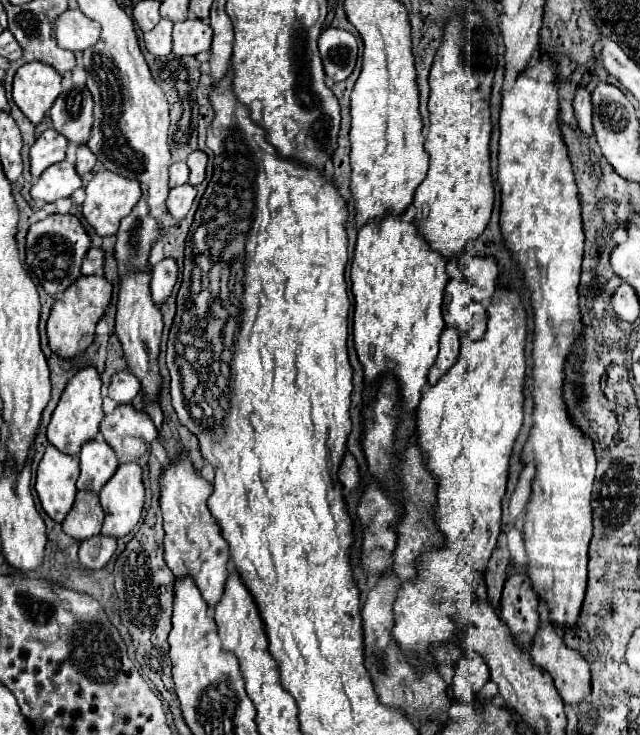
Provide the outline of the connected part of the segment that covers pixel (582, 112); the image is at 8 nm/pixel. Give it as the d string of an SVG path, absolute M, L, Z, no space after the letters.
M582 83L578 87L572 105L574 105L574 113L576 113L576 119L578 119L582 133L586 137L590 137L592 135L592 99L590 99L590 91L588 91L586 83Z

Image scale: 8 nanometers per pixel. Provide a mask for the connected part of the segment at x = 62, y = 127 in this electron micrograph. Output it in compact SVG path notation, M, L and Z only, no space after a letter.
M72 85L58 95L50 109L52 125L58 133L68 137L70 145L86 143L92 129L92 109L94 103L86 85Z

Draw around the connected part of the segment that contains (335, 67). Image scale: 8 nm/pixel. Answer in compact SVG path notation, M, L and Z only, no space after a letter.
M330 27L322 31L318 47L320 47L326 77L330 81L338 83L350 77L350 73L354 71L356 53L358 53L358 45L352 33Z

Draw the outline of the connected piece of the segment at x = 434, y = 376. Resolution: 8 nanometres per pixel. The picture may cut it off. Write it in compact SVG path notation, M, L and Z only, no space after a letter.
M446 327L440 335L440 353L428 371L430 385L436 385L436 381L444 373L448 373L448 369L458 361L458 353L460 353L460 333L458 333L458 329Z

